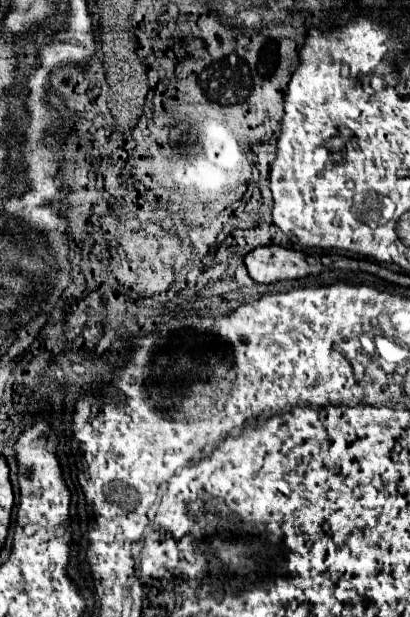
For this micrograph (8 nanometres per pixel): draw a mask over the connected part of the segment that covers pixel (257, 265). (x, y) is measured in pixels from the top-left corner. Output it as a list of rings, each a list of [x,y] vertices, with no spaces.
[[[282,246],[256,248],[246,256],[244,262],[248,266],[248,274],[260,284],[298,280],[310,274],[320,274],[324,270],[320,254],[294,252]]]

